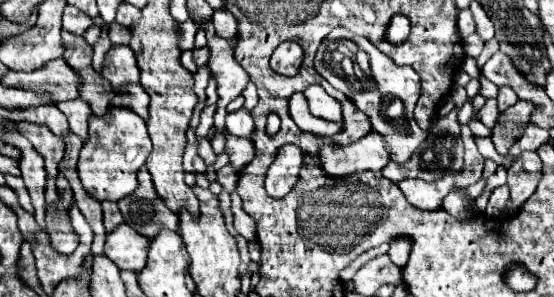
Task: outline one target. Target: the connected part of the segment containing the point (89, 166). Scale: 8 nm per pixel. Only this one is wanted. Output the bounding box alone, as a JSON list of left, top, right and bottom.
[78,108,152,202]

